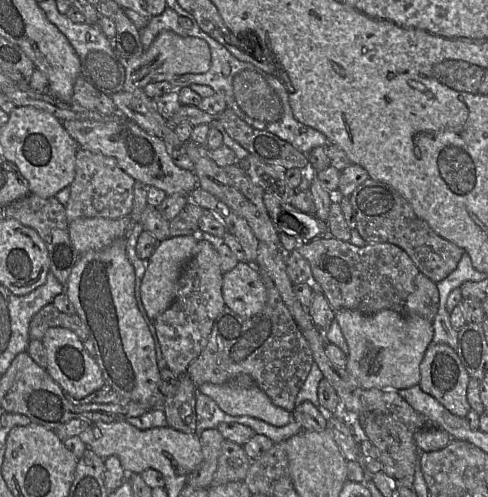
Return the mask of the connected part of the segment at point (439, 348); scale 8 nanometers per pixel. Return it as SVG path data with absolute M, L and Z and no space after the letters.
M431 342L420 365L421 389L434 397L453 415L464 418L471 411L467 401L467 387L470 376L463 366L457 352L446 344Z

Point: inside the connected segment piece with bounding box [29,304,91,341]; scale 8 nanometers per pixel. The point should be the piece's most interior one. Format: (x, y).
(49, 316)

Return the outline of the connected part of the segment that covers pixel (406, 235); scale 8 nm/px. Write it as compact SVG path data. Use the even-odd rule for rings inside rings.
M367 179L349 196L354 211L356 230L369 243L391 243L403 249L416 267L434 283L451 274L464 250L438 235L430 225L419 218L411 204L389 184Z

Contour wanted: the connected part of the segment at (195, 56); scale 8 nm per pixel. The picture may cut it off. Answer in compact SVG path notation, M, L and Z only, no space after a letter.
M162 31L142 54L127 61L125 65L125 83L123 91L132 92L143 89L158 74L202 74L211 65L211 51L206 41L197 37L182 37L172 31Z

